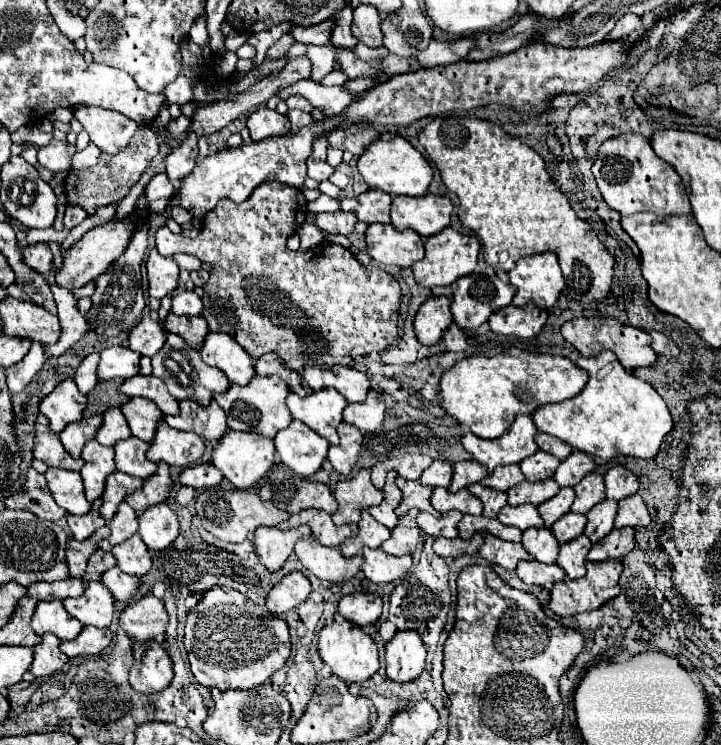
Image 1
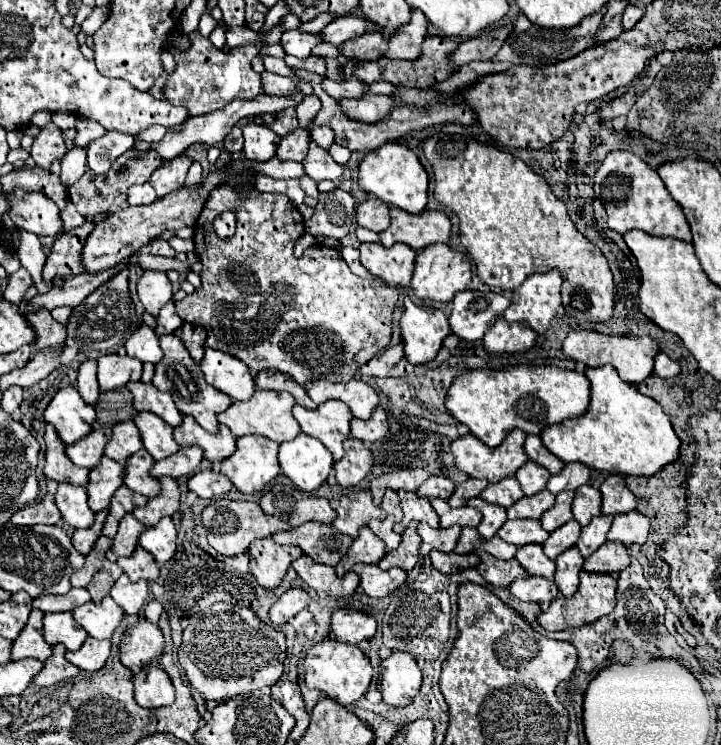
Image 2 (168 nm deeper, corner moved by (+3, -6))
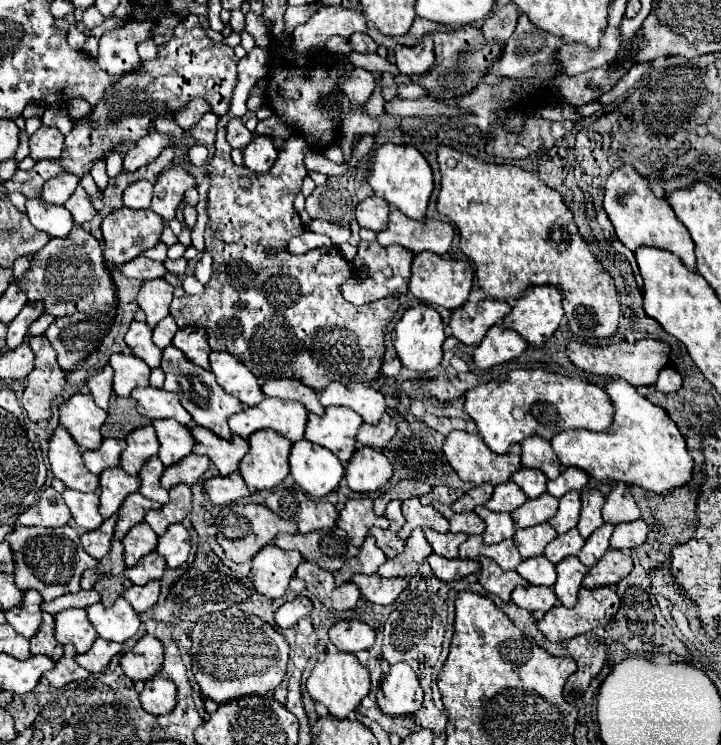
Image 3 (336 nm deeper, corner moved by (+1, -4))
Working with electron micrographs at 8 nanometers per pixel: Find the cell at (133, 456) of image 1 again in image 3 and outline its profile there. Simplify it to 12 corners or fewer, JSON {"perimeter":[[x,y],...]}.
{"perimeter":[[157,456],[143,464],[139,492],[169,502],[167,490],[161,488],[159,476],[165,466]]}

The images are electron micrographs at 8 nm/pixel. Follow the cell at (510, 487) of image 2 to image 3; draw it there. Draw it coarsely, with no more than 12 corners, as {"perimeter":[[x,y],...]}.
{"perimeter":[[513,480],[495,486],[485,506],[493,512],[513,512],[525,492]]}

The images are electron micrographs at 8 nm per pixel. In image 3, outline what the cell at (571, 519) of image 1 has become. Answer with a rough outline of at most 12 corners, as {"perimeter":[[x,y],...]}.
{"perimeter":[[577,528],[547,544],[545,556],[553,564],[577,554],[585,540]]}

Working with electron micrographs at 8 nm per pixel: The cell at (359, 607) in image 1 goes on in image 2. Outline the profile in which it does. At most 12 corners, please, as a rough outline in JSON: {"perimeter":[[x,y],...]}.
{"perimeter":[[351,608],[333,612],[335,640],[359,644],[371,640],[377,622]]}

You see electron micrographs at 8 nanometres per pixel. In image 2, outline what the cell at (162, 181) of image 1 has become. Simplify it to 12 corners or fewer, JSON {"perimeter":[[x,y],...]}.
{"perimeter":[[149,182],[127,190],[129,206],[153,204],[157,200]]}

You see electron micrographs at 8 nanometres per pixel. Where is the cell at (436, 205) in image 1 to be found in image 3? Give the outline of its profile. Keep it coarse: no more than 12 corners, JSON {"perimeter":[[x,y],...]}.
{"perimeter":[[391,210],[381,246],[447,254],[451,224]]}

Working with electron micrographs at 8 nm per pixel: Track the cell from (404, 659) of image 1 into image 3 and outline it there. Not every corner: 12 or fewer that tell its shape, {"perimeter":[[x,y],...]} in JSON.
{"perimeter":[[409,664],[383,678],[379,708],[407,716],[421,708],[423,690]]}

